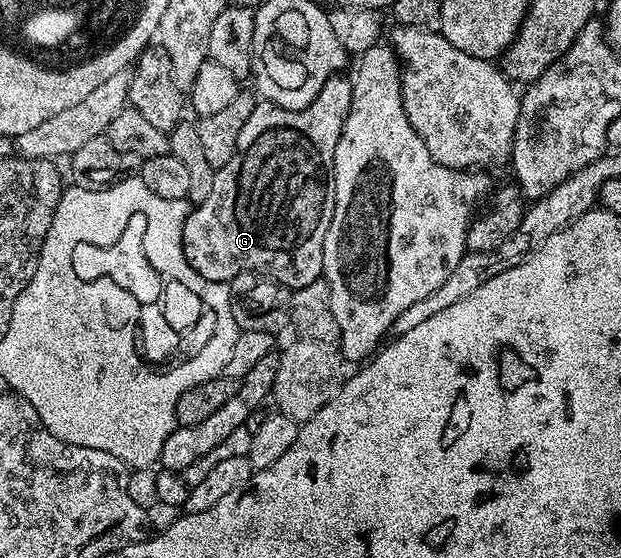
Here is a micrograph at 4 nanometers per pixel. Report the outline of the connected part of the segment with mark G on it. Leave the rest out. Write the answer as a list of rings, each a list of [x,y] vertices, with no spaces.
[[[343,73],[331,75],[329,81],[321,85],[321,93],[317,93],[305,109],[294,111],[276,103],[256,102],[249,121],[241,128],[241,137],[237,137],[237,153],[233,153],[229,165],[216,170],[213,193],[187,212],[183,252],[201,277],[227,283],[243,271],[255,271],[288,289],[304,287],[323,278],[325,233],[329,233],[335,208],[335,150],[353,101],[351,79],[345,76]]]

